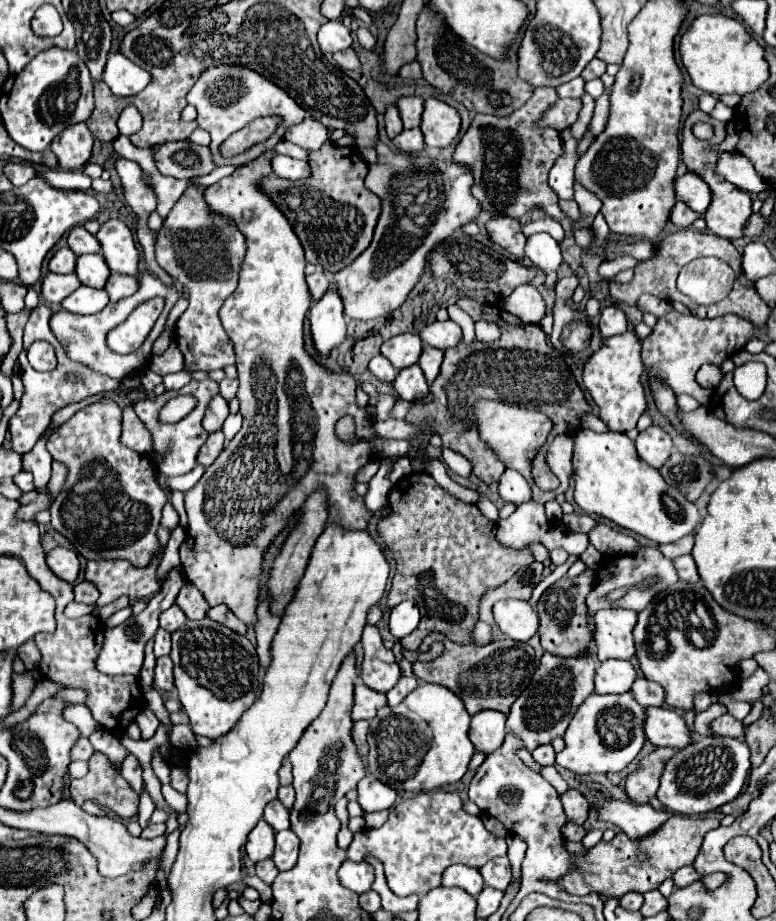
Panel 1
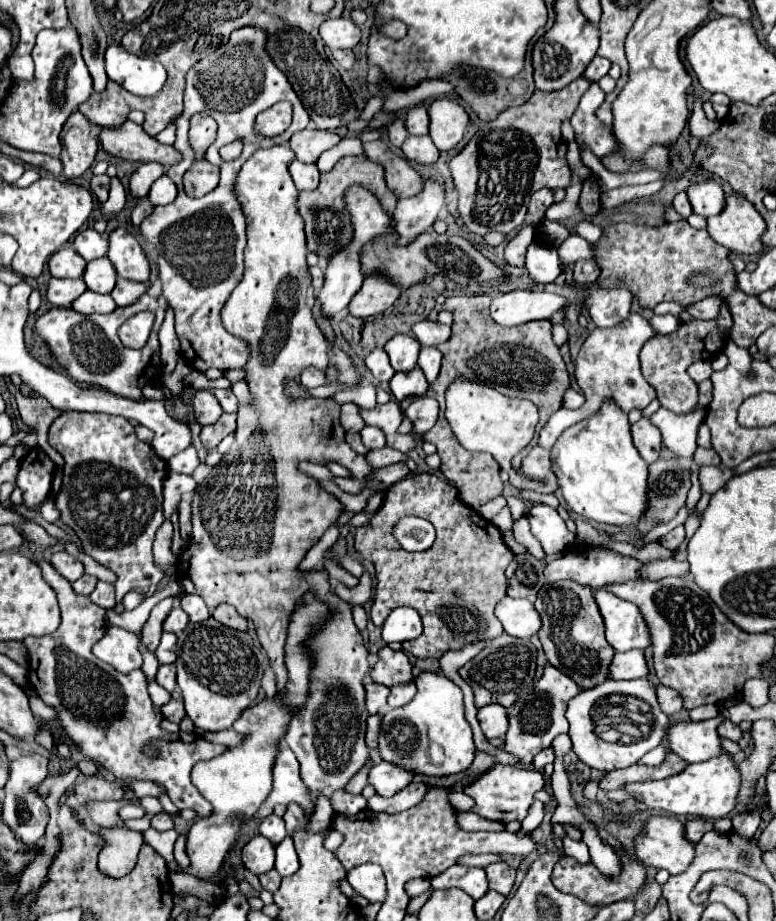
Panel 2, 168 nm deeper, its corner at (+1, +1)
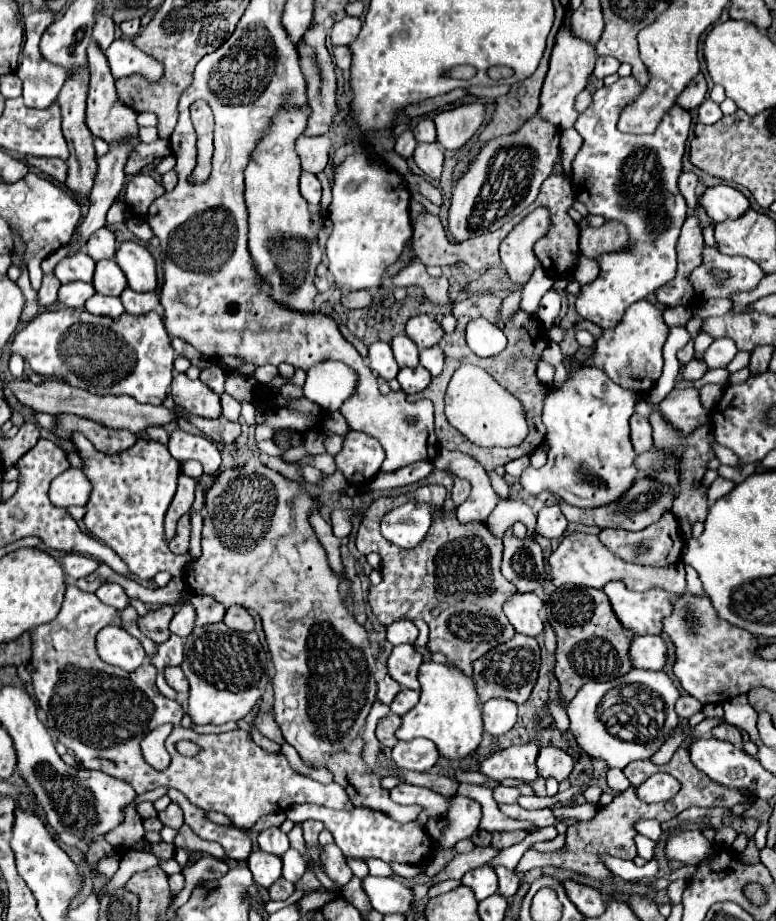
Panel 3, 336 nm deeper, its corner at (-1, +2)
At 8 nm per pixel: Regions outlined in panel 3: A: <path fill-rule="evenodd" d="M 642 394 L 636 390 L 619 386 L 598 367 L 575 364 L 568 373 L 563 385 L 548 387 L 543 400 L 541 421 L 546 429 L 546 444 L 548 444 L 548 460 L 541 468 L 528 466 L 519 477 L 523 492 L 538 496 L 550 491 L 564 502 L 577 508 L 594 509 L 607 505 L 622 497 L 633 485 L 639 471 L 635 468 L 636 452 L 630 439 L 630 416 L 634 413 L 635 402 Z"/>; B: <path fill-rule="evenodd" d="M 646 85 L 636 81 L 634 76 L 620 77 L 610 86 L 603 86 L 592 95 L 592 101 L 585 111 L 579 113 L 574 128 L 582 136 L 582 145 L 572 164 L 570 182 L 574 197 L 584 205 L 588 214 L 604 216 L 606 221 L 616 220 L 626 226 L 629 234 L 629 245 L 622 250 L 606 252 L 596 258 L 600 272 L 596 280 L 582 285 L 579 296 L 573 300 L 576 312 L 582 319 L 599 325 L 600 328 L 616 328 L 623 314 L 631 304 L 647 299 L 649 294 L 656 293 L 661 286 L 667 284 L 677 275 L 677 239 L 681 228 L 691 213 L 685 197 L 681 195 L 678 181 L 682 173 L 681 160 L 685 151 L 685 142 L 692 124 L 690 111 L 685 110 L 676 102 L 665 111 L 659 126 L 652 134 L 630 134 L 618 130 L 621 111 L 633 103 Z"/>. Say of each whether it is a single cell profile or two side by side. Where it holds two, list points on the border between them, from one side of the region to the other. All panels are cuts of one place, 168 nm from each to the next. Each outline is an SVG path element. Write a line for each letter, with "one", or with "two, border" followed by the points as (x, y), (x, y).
A: one
B: one

